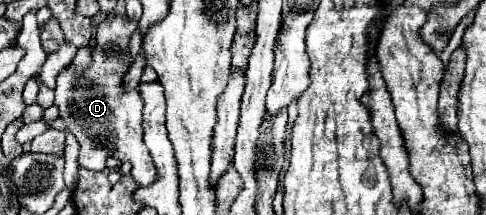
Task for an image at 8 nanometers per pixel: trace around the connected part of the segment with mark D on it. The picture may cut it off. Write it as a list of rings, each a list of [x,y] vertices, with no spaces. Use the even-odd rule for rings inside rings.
[[[110,17],[106,21],[102,21],[96,29],[96,47],[92,51],[92,67],[86,69],[86,73],[82,77],[78,77],[74,73],[72,67],[64,69],[64,73],[60,73],[58,81],[56,81],[56,105],[60,109],[60,117],[66,121],[66,125],[70,127],[70,131],[76,135],[78,143],[80,143],[80,165],[84,169],[94,169],[94,167],[102,167],[104,169],[104,161],[106,161],[106,149],[112,149],[110,155],[116,157],[122,163],[132,163],[132,177],[136,181],[138,187],[150,187],[156,181],[156,167],[154,161],[148,153],[148,149],[144,149],[144,141],[142,141],[142,97],[138,91],[124,91],[120,89],[120,77],[124,77],[124,73],[128,71],[132,59],[128,53],[128,39],[132,35],[132,31],[138,27],[136,21],[128,19],[128,17]]]

